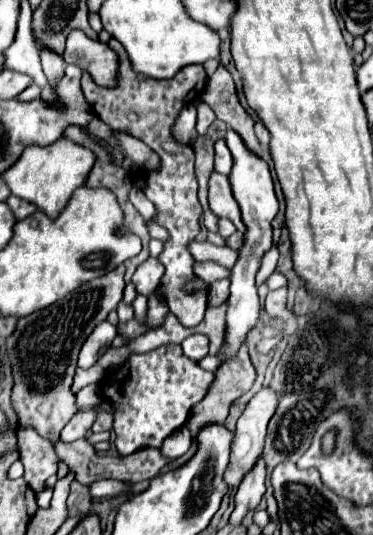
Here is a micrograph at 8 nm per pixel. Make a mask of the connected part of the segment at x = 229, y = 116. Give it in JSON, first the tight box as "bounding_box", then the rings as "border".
{"bounding_box":[201,66,261,154],"border":[[[219,66],[217,72],[207,80],[207,86],[201,98],[213,108],[219,120],[227,122],[235,132],[239,132],[239,136],[243,138],[249,150],[253,150],[255,154],[261,154],[259,140],[255,138],[255,132],[253,132],[255,122],[241,106],[233,78],[225,66]]]}

